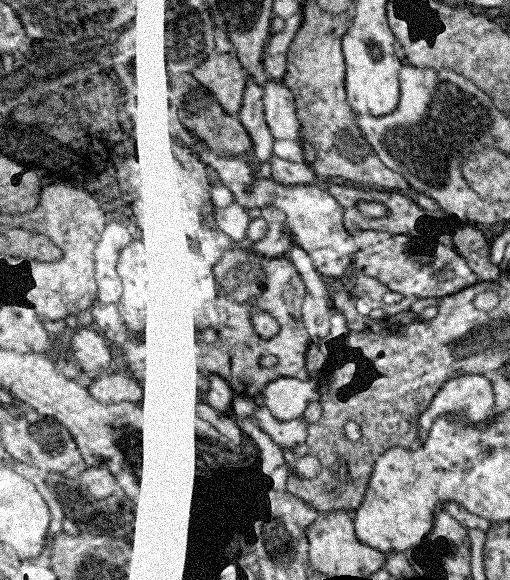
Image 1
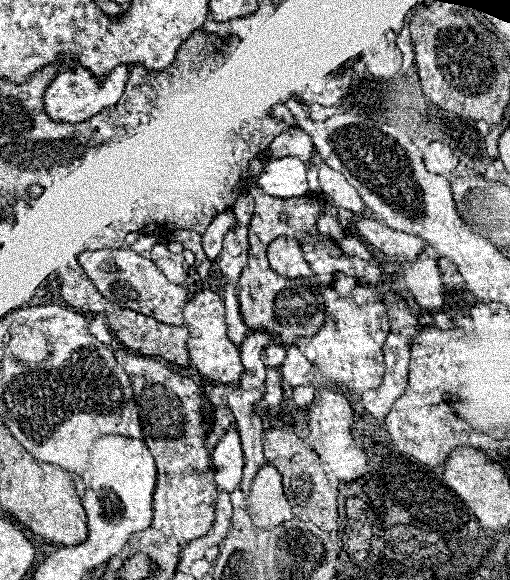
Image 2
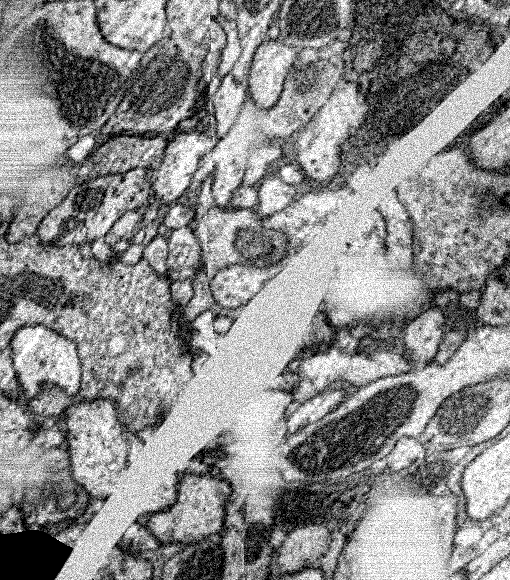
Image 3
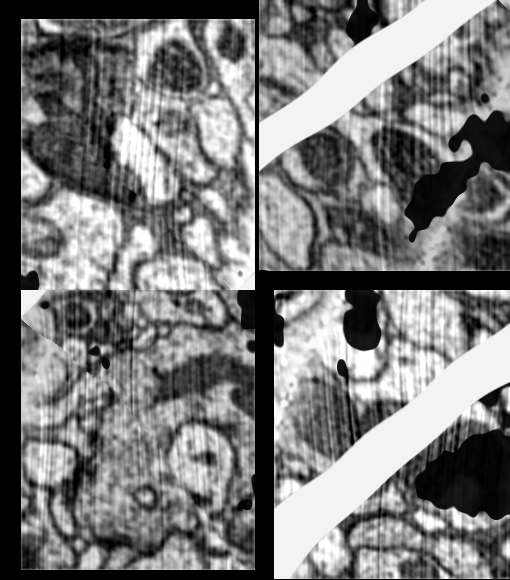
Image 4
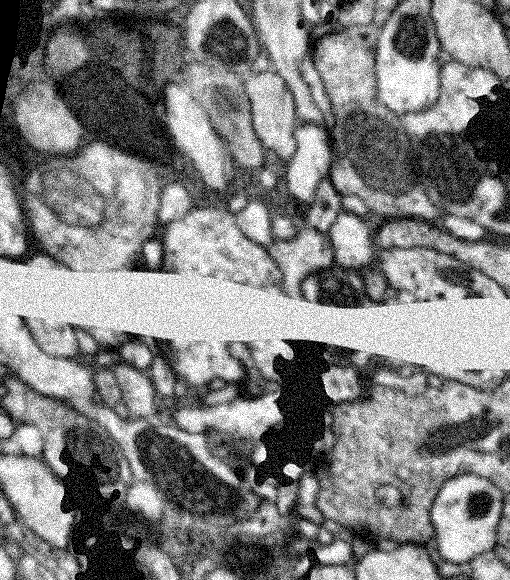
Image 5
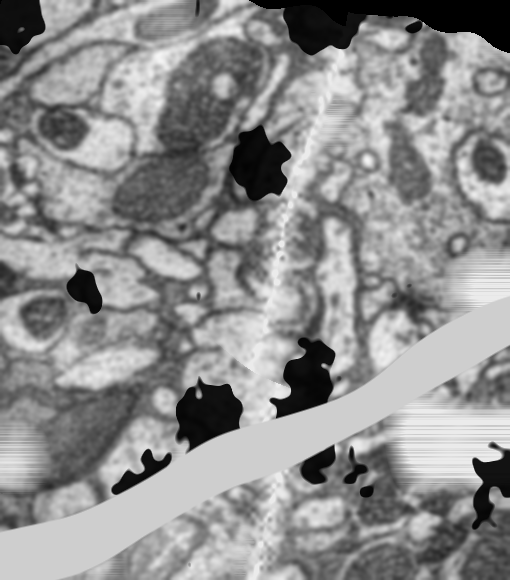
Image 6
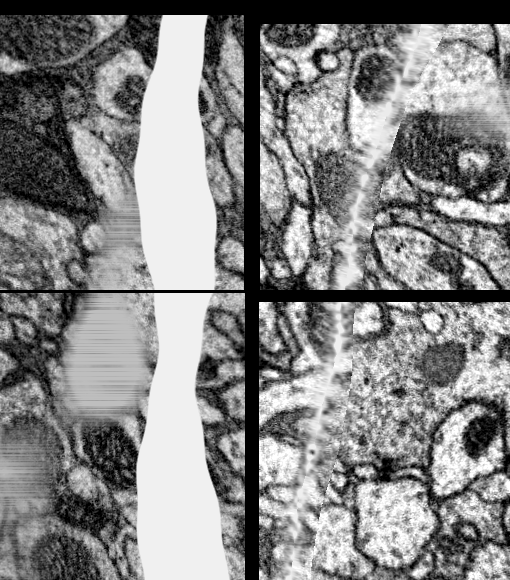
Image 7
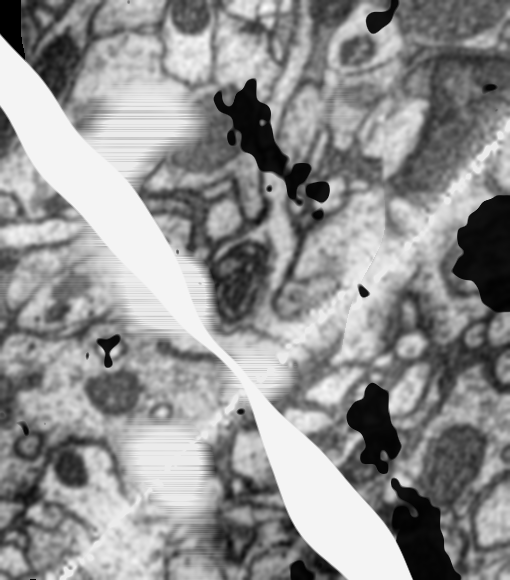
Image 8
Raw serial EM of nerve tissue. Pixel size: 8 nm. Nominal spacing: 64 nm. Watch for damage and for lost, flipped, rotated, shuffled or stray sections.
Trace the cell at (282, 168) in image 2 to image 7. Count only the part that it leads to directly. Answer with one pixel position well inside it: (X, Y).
(268, 459)

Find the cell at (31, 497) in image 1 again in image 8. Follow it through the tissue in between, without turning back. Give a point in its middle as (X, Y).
(500, 518)

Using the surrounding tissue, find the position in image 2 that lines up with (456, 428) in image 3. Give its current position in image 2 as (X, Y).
(479, 191)

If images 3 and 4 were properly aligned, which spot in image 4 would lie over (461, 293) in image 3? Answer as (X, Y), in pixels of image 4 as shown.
(310, 6)

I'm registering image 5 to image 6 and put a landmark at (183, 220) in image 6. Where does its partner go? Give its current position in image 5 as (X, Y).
(351, 186)

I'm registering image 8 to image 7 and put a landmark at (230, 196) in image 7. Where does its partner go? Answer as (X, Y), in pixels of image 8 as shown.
(329, 141)

